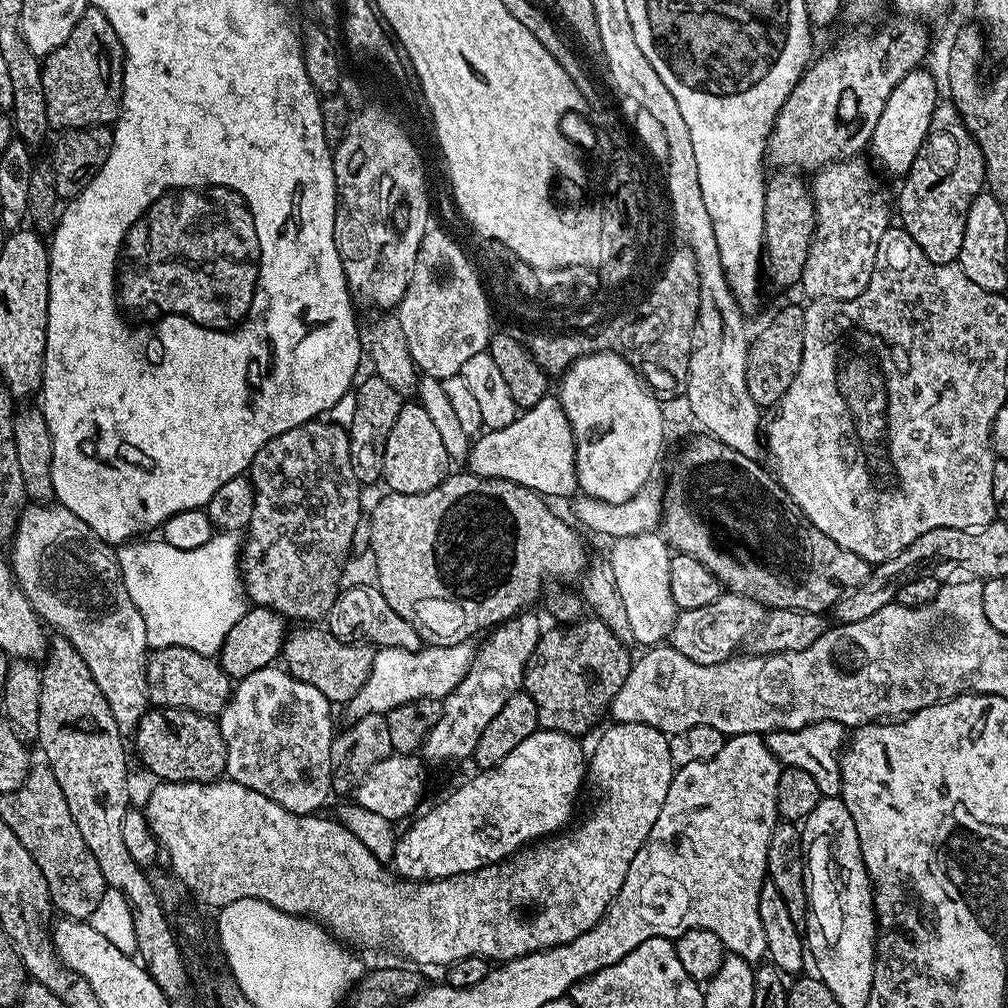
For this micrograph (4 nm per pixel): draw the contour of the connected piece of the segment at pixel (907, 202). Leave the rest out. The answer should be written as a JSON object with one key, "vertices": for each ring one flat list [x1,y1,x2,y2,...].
{"vertices":[[951,102,937,103,934,118,930,122,930,130,926,130,926,138,910,166,910,170,903,177,904,185,900,188,900,208,898,204,898,220,902,227,918,242,922,254,930,258,932,264,951,264,959,261,962,250,962,234,966,226,966,214,970,210,970,202,985,187,984,163,982,150,974,142,970,130,961,122]]}

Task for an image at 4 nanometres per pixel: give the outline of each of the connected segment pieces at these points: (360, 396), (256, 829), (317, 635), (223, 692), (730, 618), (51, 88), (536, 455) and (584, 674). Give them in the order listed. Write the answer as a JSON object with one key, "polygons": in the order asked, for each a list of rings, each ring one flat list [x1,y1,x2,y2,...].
{"polygons":[[[368,374,355,385,356,405,352,408,352,421,346,424,348,441,350,442,350,458,354,466,354,478,362,486,380,484,384,479,384,459,386,458,386,438,390,438,390,430,398,419,398,410,402,410,405,401,375,374]],[[613,723,611,727,605,730,604,737,596,744,596,749,590,752,590,759,586,764,586,772,591,783,593,780,597,790,600,791,600,801,597,802,596,809,573,832,565,831,563,834,553,835,543,842,533,843,501,863,488,864,484,868,473,872,463,872,457,876,444,876,440,880,426,879,419,882,405,880,397,876,391,867,386,866,385,861,379,860,345,824,340,823,339,819,327,820,324,814,295,816,290,810,278,806,278,802,266,798,266,794,258,794,258,790,250,790,227,778,213,780,211,784,199,784,193,780,187,780,184,784,157,783,155,785,157,788,148,796,148,805,143,805,142,811,150,822,150,830,155,834,156,841,160,843,163,855,166,860,168,856,169,862,172,863,171,871,185,883,193,897,196,895,198,899,213,904,213,909,219,910,230,902,238,902,242,898,258,898,262,902,270,902,270,906,274,906,286,914,303,916,315,920,317,924,323,924,337,940,353,949,393,948,394,951,401,952,408,959,405,961,416,966,421,966,420,964,447,966,462,958,474,958,475,956,481,956,483,960,489,962,503,962,525,956,531,952,540,952,543,948,553,948,554,946,562,946,566,942,574,942,574,938,578,938,578,934,586,934,586,930,593,928,606,914,610,902,614,902,618,890,622,890,622,882,626,882,626,874,630,870,630,862,634,862,634,854,638,854,638,850,642,850,650,830,654,830,654,822,658,822,658,814,662,814,662,802,666,802,666,790,670,790,674,771,674,765,670,758,670,746,668,745,669,737,654,726,646,726,645,724]],[[300,626,297,632,289,631,284,638,282,653,283,667,296,680,314,686,314,690,322,690,322,694,333,706,347,706,366,686,366,678,370,678,370,670,374,666,376,652,371,644,344,644,334,634,320,626]],[[157,648,148,657,148,699,161,708,184,708,198,716,219,717,232,697,234,681,220,669,219,659,185,648]],[[725,591,714,602,710,602,710,606,698,606,698,610,680,612,667,632,666,640,678,654,686,654,686,658,694,662,723,664,725,660,733,659,734,654,739,653,736,651,759,628,765,615,764,605]],[[89,7,70,38,58,46,41,63,42,87,45,91,46,114,56,130,70,128,103,128,115,125,120,117,124,93,124,51,114,26,102,10]],[[549,394,544,396,542,402,538,402,534,407,523,409,517,415,516,420,510,422,510,426,493,428,475,437,471,441,466,468,475,476,491,480,509,480,534,490,540,496,553,498,552,496,568,496,572,491,574,493,577,491,576,466,569,459,575,457,575,454,576,439,572,431,566,431,566,421,560,405,560,397,556,394]],[[581,618,574,624,567,626,552,626,552,629,541,631,540,641,536,643,536,653,530,658,530,662,524,671,524,687,523,691,527,692,529,696,534,698,534,706,538,706,538,722,540,728,546,732,565,732,567,736,574,736,577,738,583,737,583,732,588,732,600,720,600,715,607,713,612,707,612,699,618,694,618,690,626,682,626,678,630,674,634,663,634,656,628,653,629,645,620,641,610,628,604,625,597,618]]]}

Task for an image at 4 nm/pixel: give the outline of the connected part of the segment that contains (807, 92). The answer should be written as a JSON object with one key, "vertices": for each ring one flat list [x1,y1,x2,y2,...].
{"vertices":[[897,15,895,19,878,25,876,32,852,32,842,37,829,52,819,53,809,63,772,124,766,145,769,165,812,174,838,160,859,157,860,151,871,145,874,126,886,110,886,98,894,94,894,86,906,74,923,65,920,63,928,52,923,23,910,16]]}

